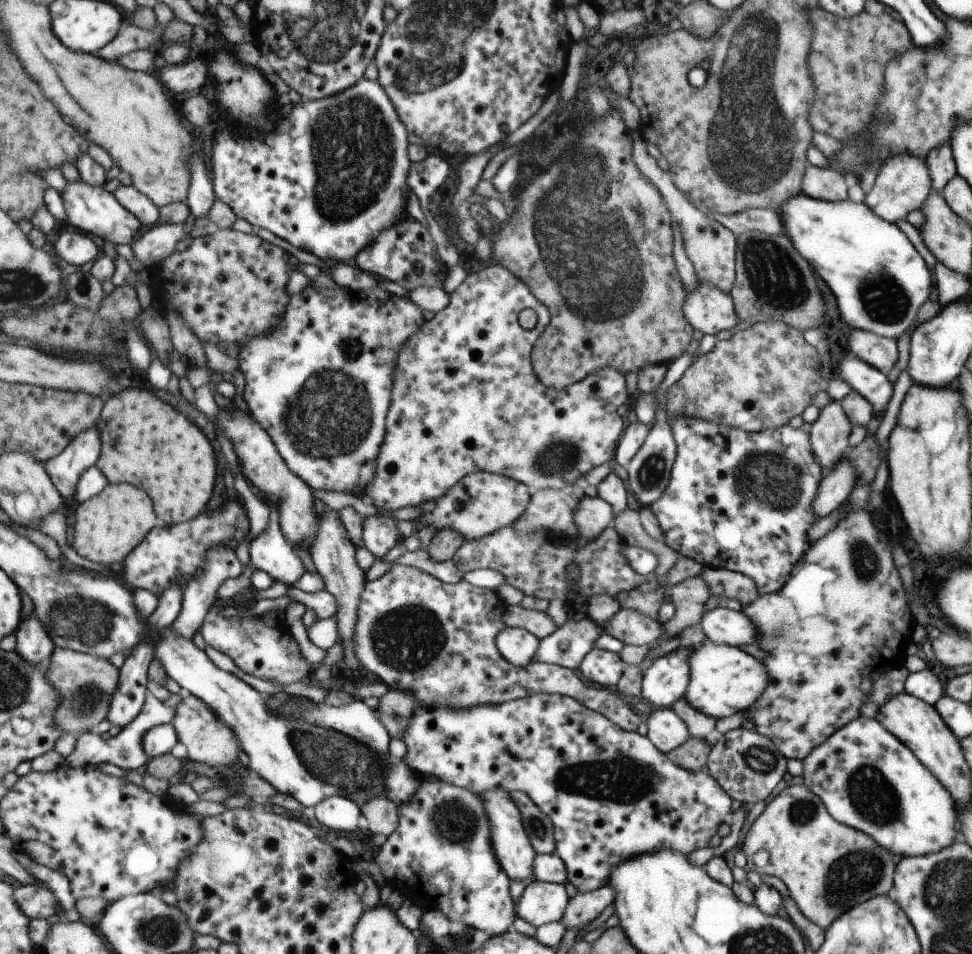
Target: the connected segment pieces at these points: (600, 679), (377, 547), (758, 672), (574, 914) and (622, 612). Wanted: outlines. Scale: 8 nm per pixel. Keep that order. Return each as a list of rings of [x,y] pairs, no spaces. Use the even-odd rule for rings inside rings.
[[[591,649],[583,656],[578,673],[587,682],[611,688],[619,680],[624,666],[625,664],[619,658],[618,653],[603,649]]]
[[[387,510],[363,519],[362,546],[373,554],[373,558],[381,560],[393,545],[398,544],[399,530],[395,522],[397,520],[390,516]]]
[[[703,642],[692,647],[689,654],[690,681],[684,698],[697,712],[711,718],[725,718],[746,711],[761,696],[769,684],[765,664],[738,647]]]
[[[602,886],[600,889],[585,894],[577,893],[573,898],[568,899],[563,911],[564,928],[579,928],[587,925],[594,918],[597,918],[605,906],[609,906],[615,898],[615,892],[611,886]]]
[[[619,608],[610,620],[599,625],[601,632],[609,634],[624,644],[647,646],[663,634],[662,625],[638,610]]]

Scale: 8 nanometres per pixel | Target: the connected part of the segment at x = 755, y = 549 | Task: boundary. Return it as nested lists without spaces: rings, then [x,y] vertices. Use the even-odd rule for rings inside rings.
[[[677,416],[667,422],[676,442],[672,477],[660,500],[648,506],[657,518],[664,543],[699,566],[748,575],[756,583],[759,596],[783,588],[796,562],[812,548],[807,530],[817,522],[812,502],[824,474],[812,450],[810,435],[788,424],[751,432],[687,416]]]

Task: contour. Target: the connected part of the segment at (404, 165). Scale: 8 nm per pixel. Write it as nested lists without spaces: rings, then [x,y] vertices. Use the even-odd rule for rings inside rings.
[[[361,78],[351,89],[339,93],[333,98],[323,98],[317,102],[301,102],[301,104],[285,104],[281,108],[281,120],[277,122],[277,128],[273,132],[263,132],[263,136],[243,136],[235,128],[225,128],[215,136],[215,144],[212,146],[212,183],[215,194],[219,200],[223,200],[233,208],[239,218],[248,221],[253,228],[266,228],[279,238],[286,240],[293,246],[297,246],[305,252],[310,252],[321,261],[330,264],[337,262],[352,262],[360,250],[371,244],[373,238],[393,226],[401,217],[406,216],[405,202],[409,194],[408,173],[410,158],[407,158],[407,128],[400,121],[391,99],[385,94],[383,87],[376,80]]]

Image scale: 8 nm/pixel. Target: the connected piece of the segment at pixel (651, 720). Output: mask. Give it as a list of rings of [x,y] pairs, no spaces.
[[[670,707],[653,708],[646,717],[647,736],[664,753],[677,748],[690,736],[685,723]]]

